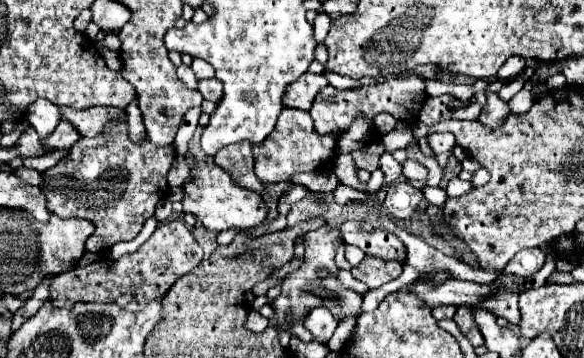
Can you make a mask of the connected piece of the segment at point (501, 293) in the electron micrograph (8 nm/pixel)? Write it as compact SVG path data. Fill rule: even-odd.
M500 275L496 281L492 281L492 291L486 295L486 299L480 299L476 307L486 307L486 311L494 311L496 317L508 319L512 325L520 321L520 309L518 309L518 295L522 289L530 287L530 277L520 275Z

